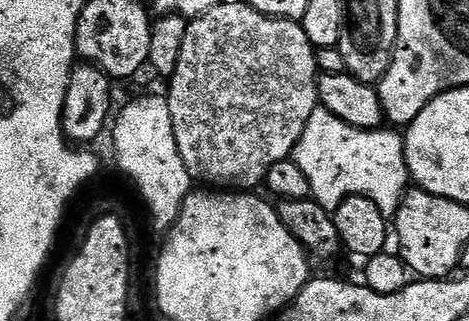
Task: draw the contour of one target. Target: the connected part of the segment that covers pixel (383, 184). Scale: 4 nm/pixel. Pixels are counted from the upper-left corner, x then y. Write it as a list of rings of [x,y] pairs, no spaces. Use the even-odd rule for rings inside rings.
[[[316,106],[302,129],[302,137],[296,142],[294,158],[298,169],[306,173],[312,190],[311,198],[322,209],[336,212],[338,205],[346,197],[366,197],[382,209],[390,221],[395,220],[396,210],[404,199],[404,192],[409,190],[410,176],[404,156],[404,136],[396,129],[363,131],[338,121],[334,113],[325,107]]]

